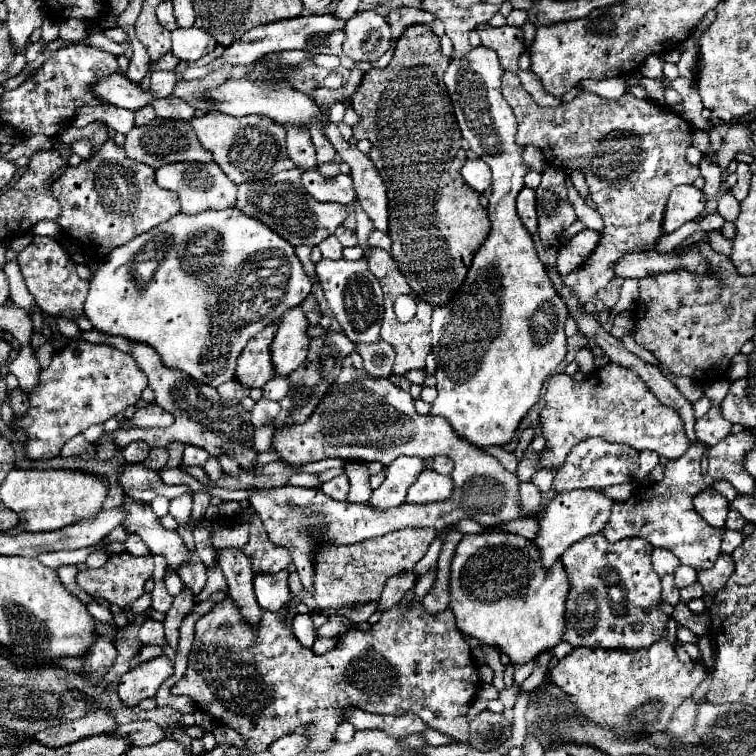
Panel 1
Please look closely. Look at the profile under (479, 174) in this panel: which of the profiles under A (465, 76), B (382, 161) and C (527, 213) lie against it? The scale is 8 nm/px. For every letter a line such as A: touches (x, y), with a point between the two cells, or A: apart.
A: touches (489, 170)
B: touches (465, 181)
C: apart

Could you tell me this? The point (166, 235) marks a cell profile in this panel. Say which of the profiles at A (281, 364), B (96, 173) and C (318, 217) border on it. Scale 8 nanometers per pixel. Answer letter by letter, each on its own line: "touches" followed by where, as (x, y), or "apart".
A: touches (285, 311)
B: touches (136, 236)
C: touches (265, 224)

